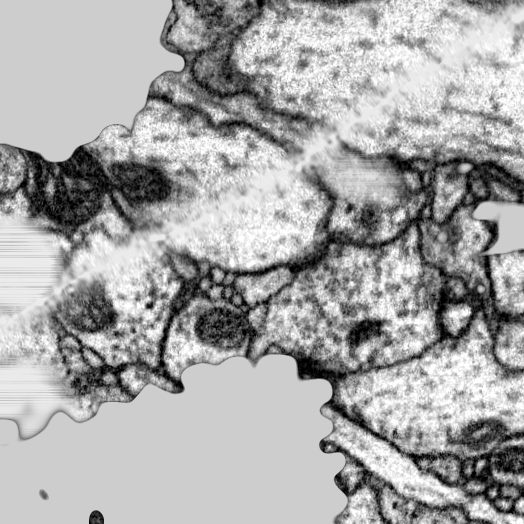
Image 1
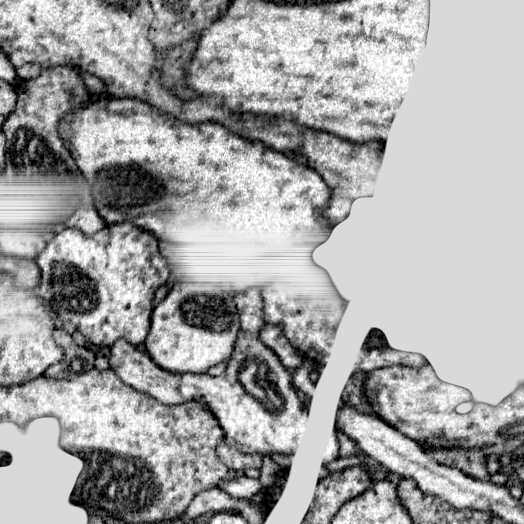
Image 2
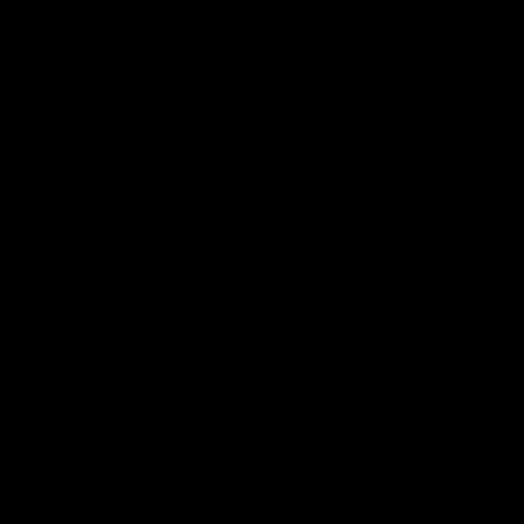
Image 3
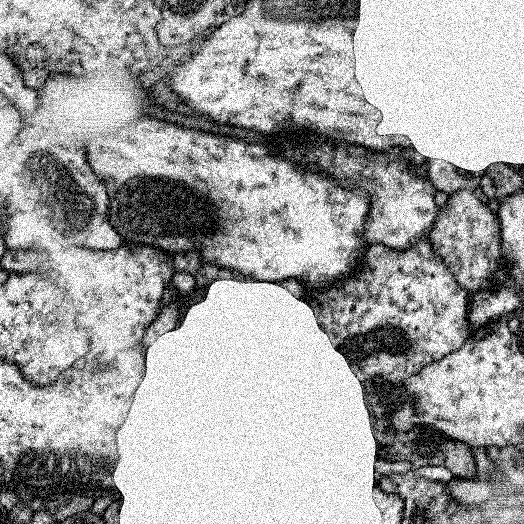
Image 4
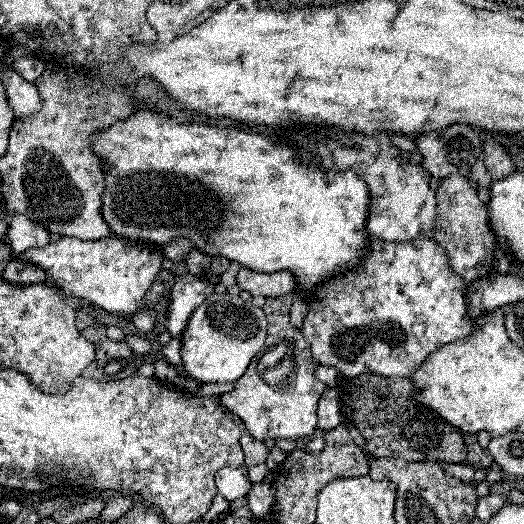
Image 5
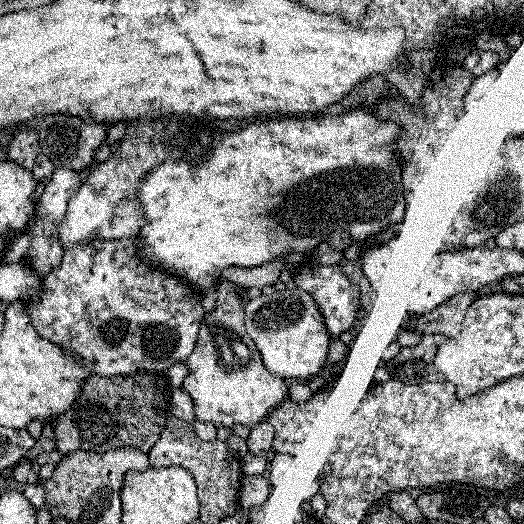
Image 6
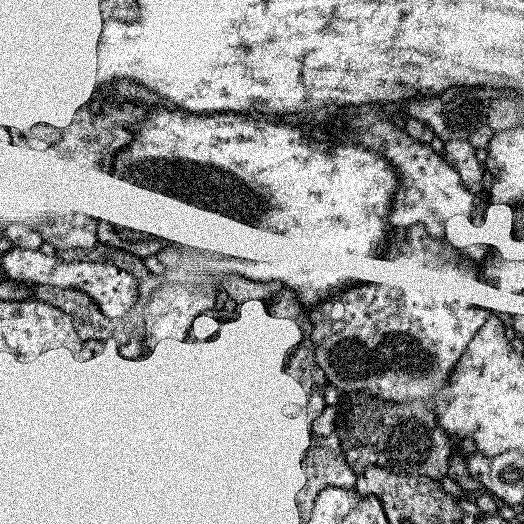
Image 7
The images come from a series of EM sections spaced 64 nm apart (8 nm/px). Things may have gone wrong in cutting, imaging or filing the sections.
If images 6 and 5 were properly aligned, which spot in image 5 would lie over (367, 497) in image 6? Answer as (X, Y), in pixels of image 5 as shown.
(163, 493)

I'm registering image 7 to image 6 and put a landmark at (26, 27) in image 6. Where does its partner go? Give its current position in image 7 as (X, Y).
(498, 9)

